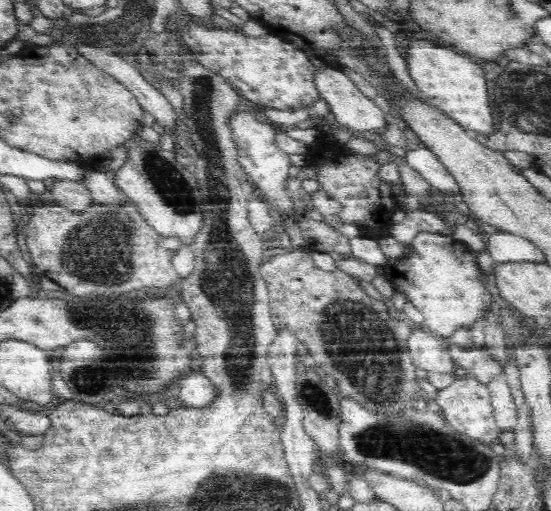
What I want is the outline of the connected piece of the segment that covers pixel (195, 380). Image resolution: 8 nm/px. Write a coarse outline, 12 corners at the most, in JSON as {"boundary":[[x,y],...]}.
{"boundary":[[199,371],[180,378],[175,397],[186,407],[209,406],[219,394]]}

